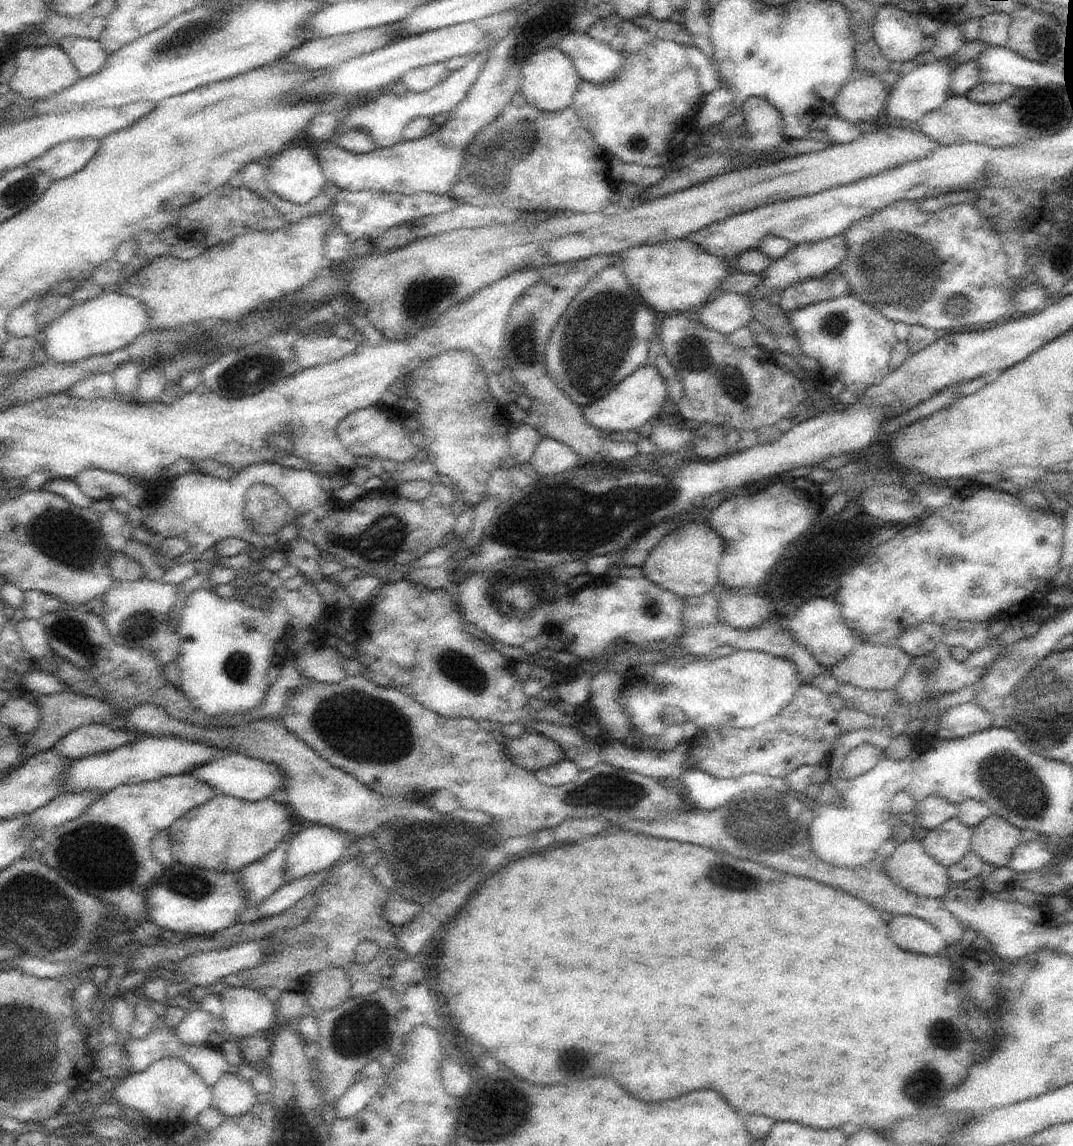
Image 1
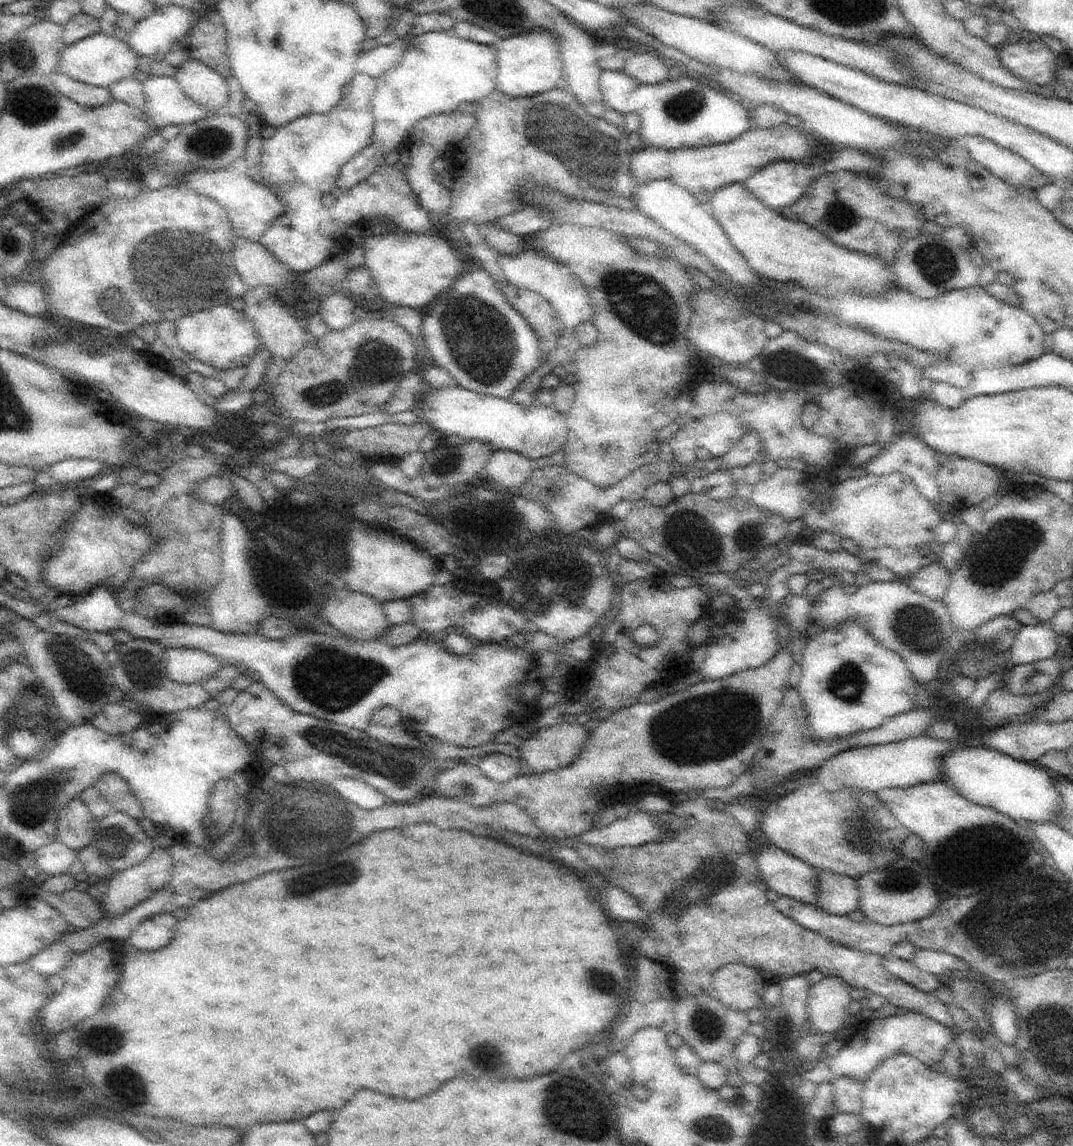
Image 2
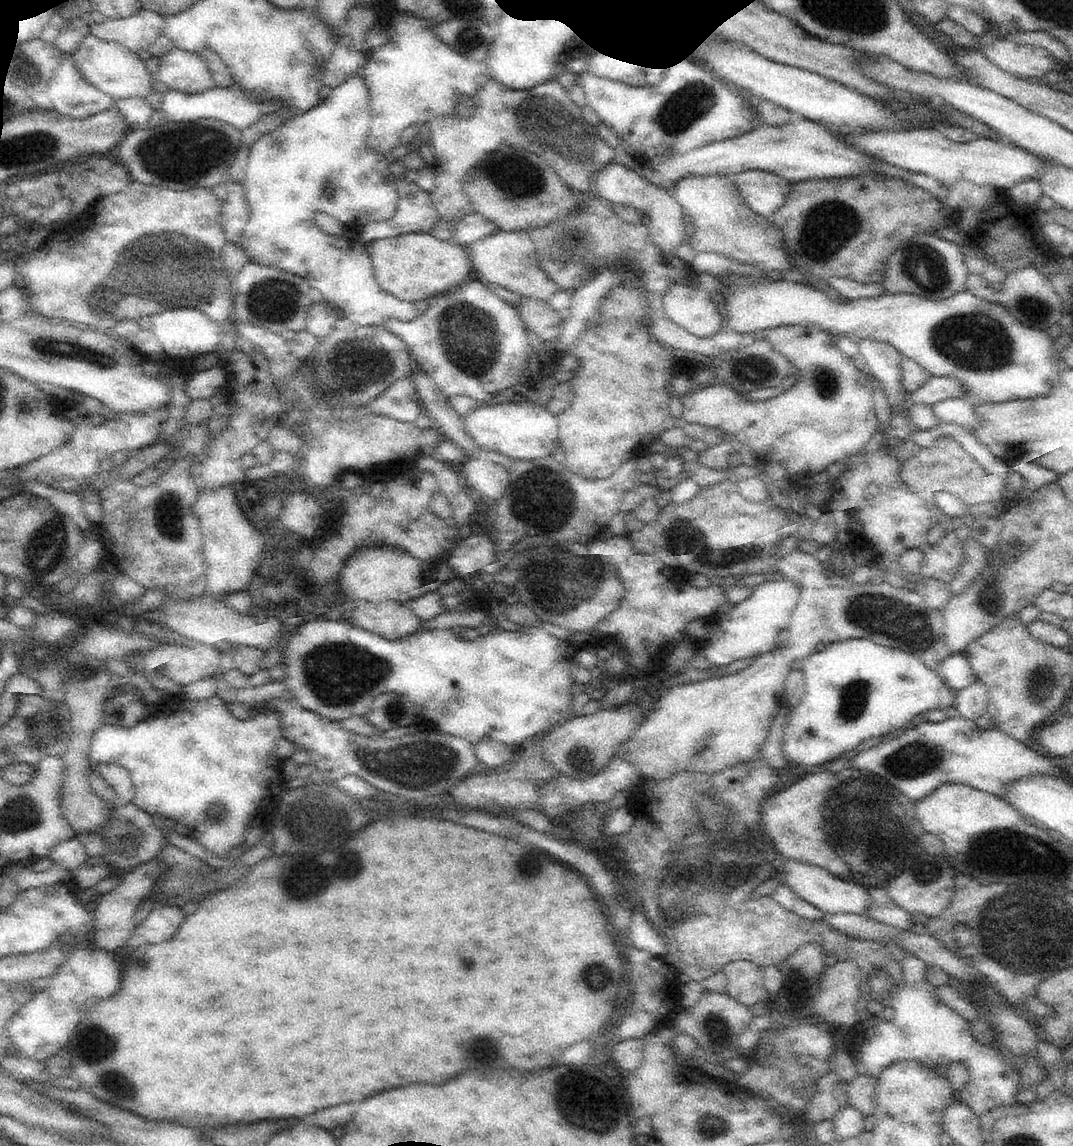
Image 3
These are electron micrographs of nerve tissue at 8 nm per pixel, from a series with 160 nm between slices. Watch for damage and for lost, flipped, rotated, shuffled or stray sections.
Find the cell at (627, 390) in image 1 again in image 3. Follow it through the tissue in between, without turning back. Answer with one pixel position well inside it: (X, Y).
(527, 431)

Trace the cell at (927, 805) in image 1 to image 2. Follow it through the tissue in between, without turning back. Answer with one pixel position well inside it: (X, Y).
(113, 788)

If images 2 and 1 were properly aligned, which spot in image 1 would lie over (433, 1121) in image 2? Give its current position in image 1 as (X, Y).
(639, 1121)

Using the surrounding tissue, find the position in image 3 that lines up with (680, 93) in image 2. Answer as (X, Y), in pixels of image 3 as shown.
(670, 95)

